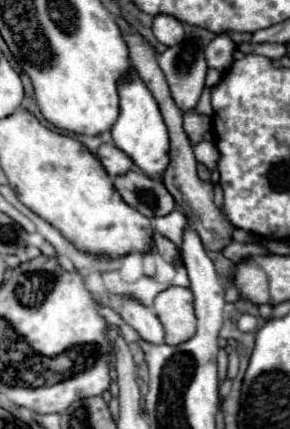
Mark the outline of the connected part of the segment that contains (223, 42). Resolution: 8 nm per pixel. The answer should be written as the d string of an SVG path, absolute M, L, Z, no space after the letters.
M218 35L216 39L212 39L204 51L206 55L206 63L208 67L216 69L216 71L226 71L226 67L230 67L232 63L232 51L234 51L234 41L228 35Z

